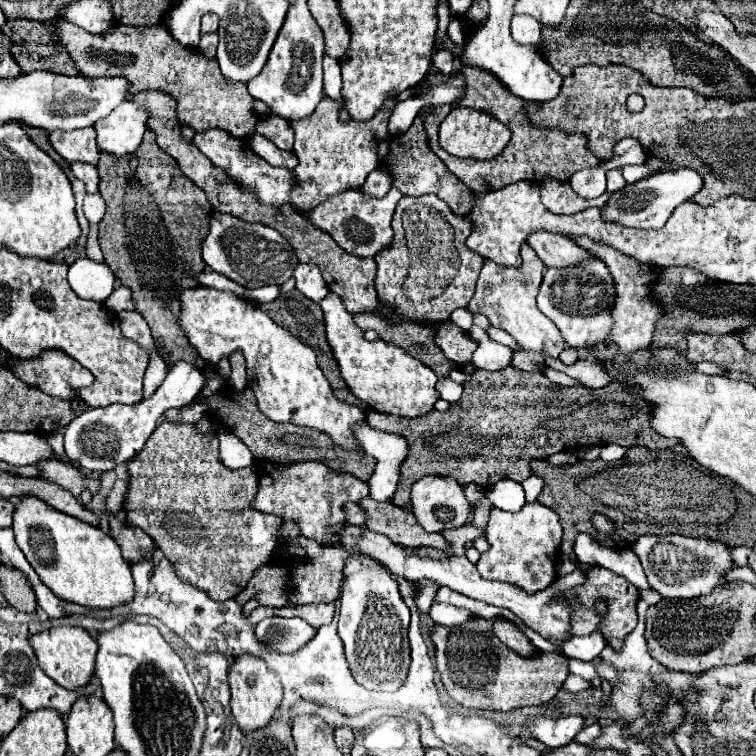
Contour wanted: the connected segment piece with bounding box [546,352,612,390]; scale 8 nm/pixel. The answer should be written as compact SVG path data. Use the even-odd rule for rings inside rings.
M592 352L580 354L576 364L572 364L572 366L563 364L559 358L546 358L546 364L550 368L564 372L570 378L578 380L580 386L588 386L588 388L594 388L594 390L600 388L600 386L604 388L612 380L610 374L604 368L602 360Z

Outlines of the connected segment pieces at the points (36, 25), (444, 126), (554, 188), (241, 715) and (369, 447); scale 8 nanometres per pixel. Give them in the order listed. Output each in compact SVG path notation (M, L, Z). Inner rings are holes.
M6 20L2 32L12 42L12 58L18 62L24 74L34 70L46 70L54 74L72 74L76 76L74 64L68 52L56 48L50 40L50 22L36 20Z
M454 108L440 124L438 128L438 136L440 136L440 146L454 156L466 156L466 158L494 158L502 152L502 148L508 144L510 140L510 130L498 122L496 118L488 116L486 112L480 110L472 110L472 108Z
M544 178L540 182L540 192L542 192L542 204L554 214L576 214L590 206L602 208L610 198L610 192L604 192L604 196L596 200L584 200L576 192L572 192L568 182L560 182L554 178Z
M240 656L240 660L236 660L228 672L228 684L230 684L230 692L232 692L232 698L230 698L232 716L236 718L240 730L244 734L264 728L272 720L276 708L282 702L280 680L276 678L276 674L272 670L266 668L266 664L260 658Z
M368 424L356 426L356 438L362 448L376 458L376 470L368 478L370 498L376 502L390 502L400 480L400 468L410 452L408 442L398 434L372 430Z

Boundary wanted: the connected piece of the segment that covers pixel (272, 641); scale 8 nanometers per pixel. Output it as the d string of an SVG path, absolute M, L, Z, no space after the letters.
M264 618L256 624L256 638L266 644L268 648L276 652L296 652L304 644L308 644L314 638L316 630L312 630L304 620L300 618Z

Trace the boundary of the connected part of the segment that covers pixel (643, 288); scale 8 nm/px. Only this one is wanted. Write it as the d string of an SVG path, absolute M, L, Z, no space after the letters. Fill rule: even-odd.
M572 236L572 240L582 244L582 248L592 250L592 254L596 254L608 266L608 270L614 278L616 306L612 310L614 326L612 326L612 332L608 334L608 342L616 344L620 354L634 354L638 350L648 348L656 320L660 318L660 308L656 308L656 304L652 304L652 300L648 300L648 296L650 296L648 288L652 286L652 280L656 280L656 272L660 272L660 268L648 268L644 264L636 264L636 260L632 260L632 256L624 256L622 252L616 252L614 248L606 248L606 244L596 244L594 240L588 240L588 238Z

